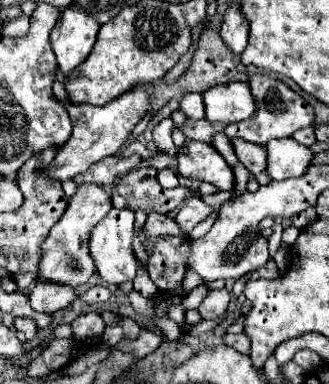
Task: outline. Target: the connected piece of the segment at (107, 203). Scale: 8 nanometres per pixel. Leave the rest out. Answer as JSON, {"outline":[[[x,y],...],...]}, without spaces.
{"outline":[[[85,183],[77,187],[77,193],[69,199],[69,205],[61,217],[61,221],[57,221],[57,225],[53,225],[53,229],[47,233],[45,241],[41,241],[41,261],[39,261],[39,273],[37,279],[39,281],[53,281],[59,285],[69,285],[69,287],[77,287],[87,283],[93,273],[95,273],[95,265],[93,259],[89,257],[89,233],[91,227],[105,217],[105,213],[109,213],[111,209],[111,197],[105,193],[105,189],[97,183]]]}

